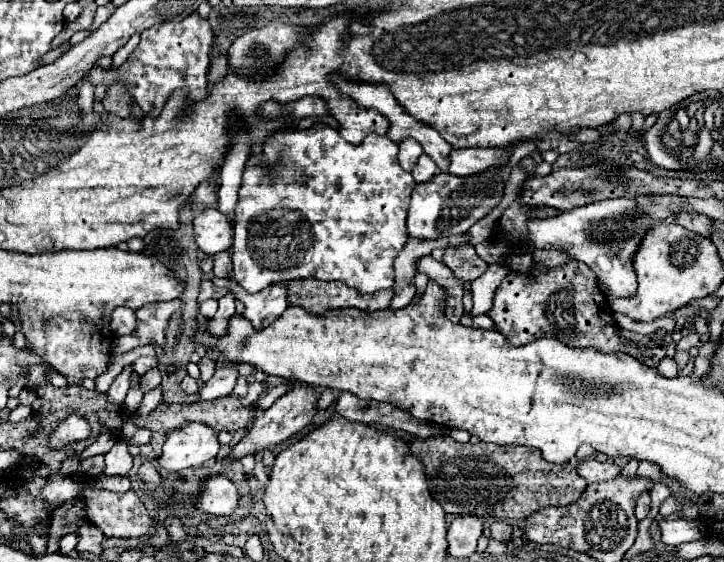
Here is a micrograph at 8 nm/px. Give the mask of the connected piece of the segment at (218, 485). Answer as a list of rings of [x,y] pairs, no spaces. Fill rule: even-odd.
[[[224,474],[208,476],[198,490],[194,506],[202,512],[226,516],[232,514],[232,510],[238,506],[238,490],[232,480],[228,480]]]

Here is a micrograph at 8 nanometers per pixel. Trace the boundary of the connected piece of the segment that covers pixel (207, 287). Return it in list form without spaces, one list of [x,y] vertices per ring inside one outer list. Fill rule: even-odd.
[[[204,278],[204,280],[202,280],[202,286],[200,286],[198,302],[204,302],[204,300],[208,300],[208,298],[218,300],[218,298],[222,298],[224,294],[226,294],[226,290],[224,290],[224,288],[218,288],[218,286],[214,286],[214,284],[212,284],[212,280],[210,280],[210,278]]]

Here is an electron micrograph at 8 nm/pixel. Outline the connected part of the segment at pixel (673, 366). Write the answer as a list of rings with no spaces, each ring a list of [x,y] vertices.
[[[668,356],[658,362],[656,370],[658,370],[658,374],[664,376],[664,378],[674,378],[674,376],[678,376],[678,364],[676,364],[674,358],[668,358]]]

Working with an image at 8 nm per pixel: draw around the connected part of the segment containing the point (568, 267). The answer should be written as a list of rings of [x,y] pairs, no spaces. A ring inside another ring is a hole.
[[[568,260],[556,268],[532,264],[528,274],[510,270],[494,292],[488,316],[494,320],[496,330],[514,346],[522,346],[538,338],[556,338],[568,346],[624,348],[624,352],[634,354],[638,360],[642,360],[642,356],[652,356],[644,344],[624,342],[626,338],[620,334],[610,304],[598,288],[598,278],[590,268],[586,268],[586,264],[576,260]]]

